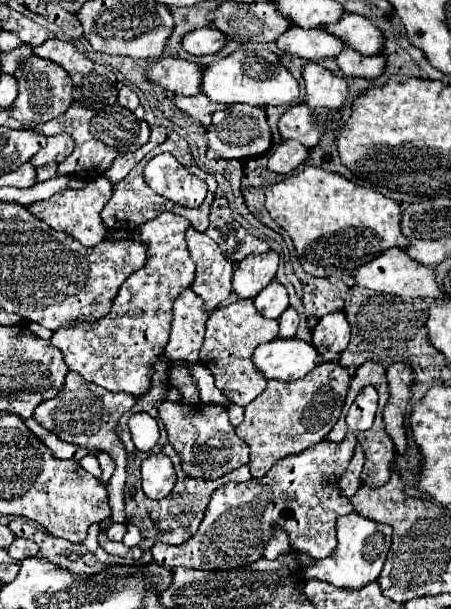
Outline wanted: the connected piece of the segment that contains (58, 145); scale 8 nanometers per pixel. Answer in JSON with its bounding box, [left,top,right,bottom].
[31,134,73,168]

